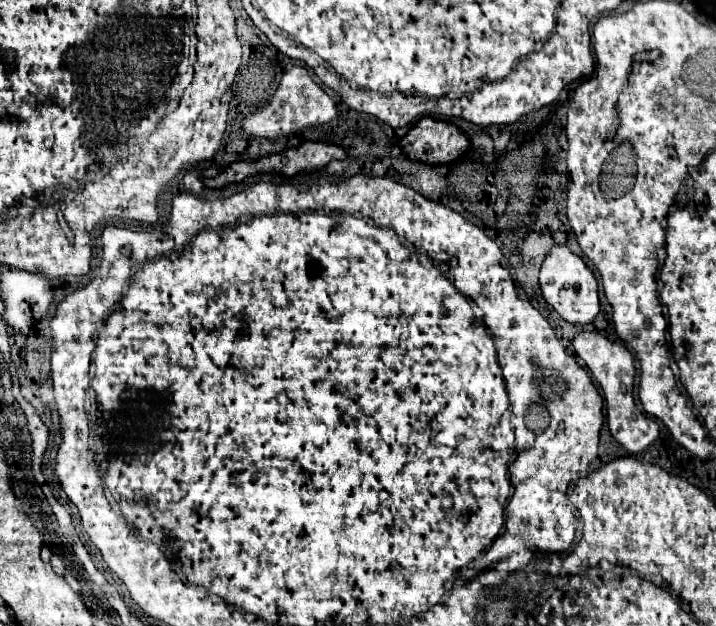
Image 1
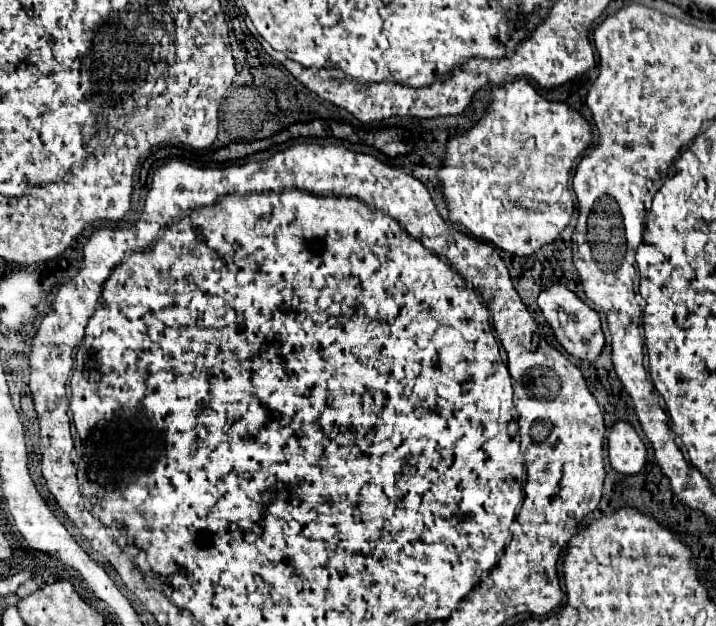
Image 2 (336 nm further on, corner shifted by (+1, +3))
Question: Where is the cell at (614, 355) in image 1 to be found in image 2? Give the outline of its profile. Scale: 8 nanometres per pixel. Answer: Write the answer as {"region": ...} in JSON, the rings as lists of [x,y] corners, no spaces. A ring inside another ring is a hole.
{"region":[[[616,421],[608,435],[610,465],[618,473],[638,473],[646,463],[646,445],[626,421]]]}

